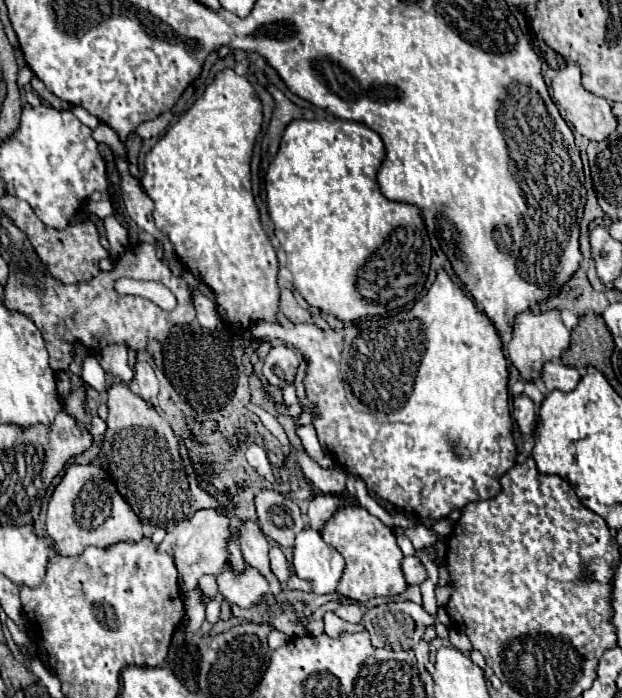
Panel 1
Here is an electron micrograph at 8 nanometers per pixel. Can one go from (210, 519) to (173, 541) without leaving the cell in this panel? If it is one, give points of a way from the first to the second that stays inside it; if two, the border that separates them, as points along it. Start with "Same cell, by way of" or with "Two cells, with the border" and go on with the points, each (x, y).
Same cell, by way of (172, 537)

